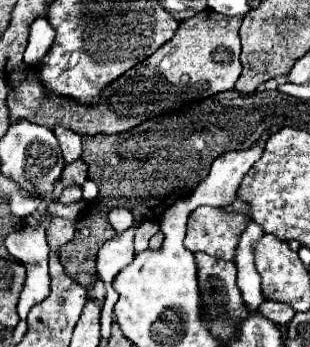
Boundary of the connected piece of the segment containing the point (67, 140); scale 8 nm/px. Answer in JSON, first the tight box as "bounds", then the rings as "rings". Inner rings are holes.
{"bounds":[52,125,82,163],"rings":[[[56,125],[56,129],[52,129],[58,143],[60,143],[60,149],[62,149],[62,155],[64,155],[64,161],[70,163],[70,161],[76,161],[82,153],[82,143],[80,143],[80,135],[76,135],[74,131],[68,131],[60,125]]]}

